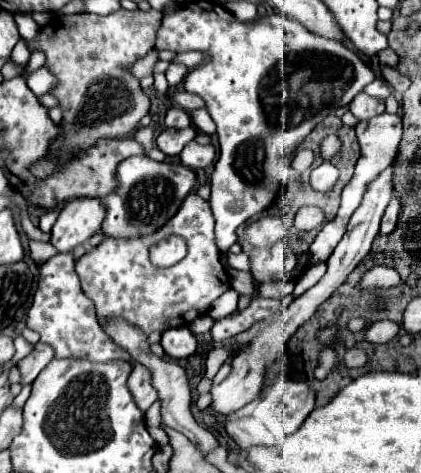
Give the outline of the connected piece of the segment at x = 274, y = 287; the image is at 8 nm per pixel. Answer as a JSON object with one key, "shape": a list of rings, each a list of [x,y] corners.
{"shape":[[[271,281],[271,283],[261,283],[257,285],[257,295],[259,297],[273,297],[273,299],[283,299],[293,291],[295,283],[293,281]]]}

